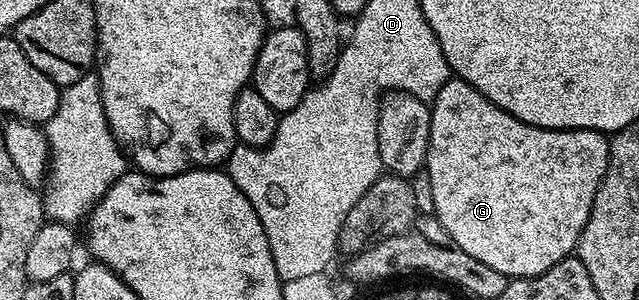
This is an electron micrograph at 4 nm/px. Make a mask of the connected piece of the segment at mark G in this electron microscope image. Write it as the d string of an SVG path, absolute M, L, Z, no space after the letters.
M458 78L445 81L430 105L430 110L431 133L425 171L429 174L429 182L433 186L434 219L443 227L446 239L450 243L456 248L465 250L465 254L473 254L477 262L485 262L485 266L493 266L493 270L501 270L501 274L505 274L508 278L536 276L576 251L579 235L583 232L585 222L591 213L593 198L603 181L607 162L611 159L609 140L604 133L594 132L588 128L538 128L526 124L513 114L501 110L493 102L489 102L489 98L482 96L472 84Z

